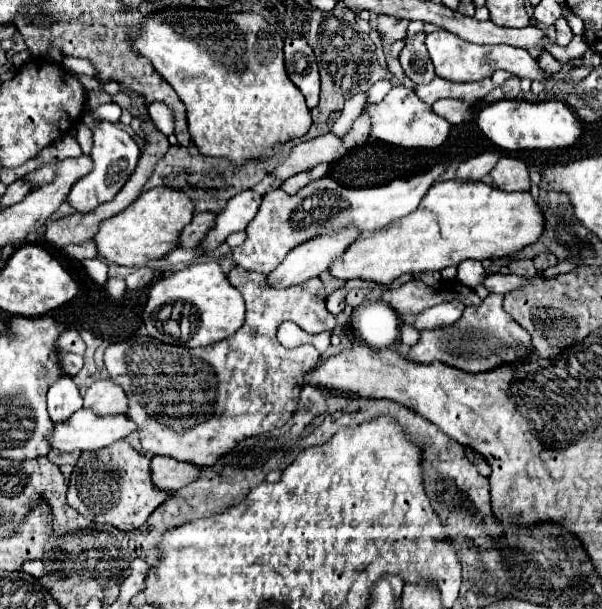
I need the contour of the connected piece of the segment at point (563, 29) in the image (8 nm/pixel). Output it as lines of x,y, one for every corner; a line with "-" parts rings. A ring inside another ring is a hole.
561,17
559,23
555,23
555,29
557,29
557,39
555,39
555,43
561,45
561,47
569,45
569,41
573,39
573,33
571,33
571,29
569,29
569,25
567,25
567,21
565,21
565,17

